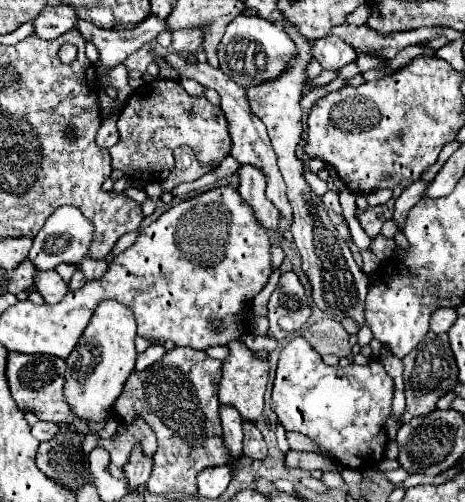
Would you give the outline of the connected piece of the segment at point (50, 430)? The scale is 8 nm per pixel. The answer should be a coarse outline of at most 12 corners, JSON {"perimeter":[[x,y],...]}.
{"perimeter":[[39,420],[31,432],[40,442],[47,442],[58,432],[58,425]]}

